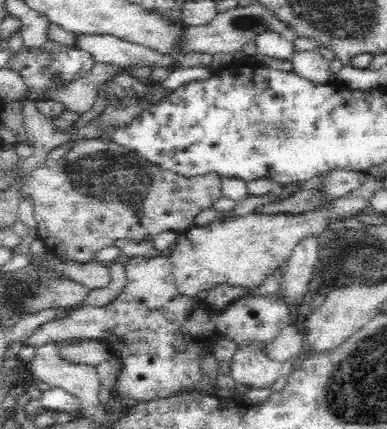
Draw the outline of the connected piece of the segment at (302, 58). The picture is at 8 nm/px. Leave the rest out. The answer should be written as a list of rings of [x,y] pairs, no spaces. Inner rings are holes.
[[[318,50],[296,51],[290,58],[293,72],[313,84],[327,85],[335,83],[333,74],[329,70],[330,62]]]

